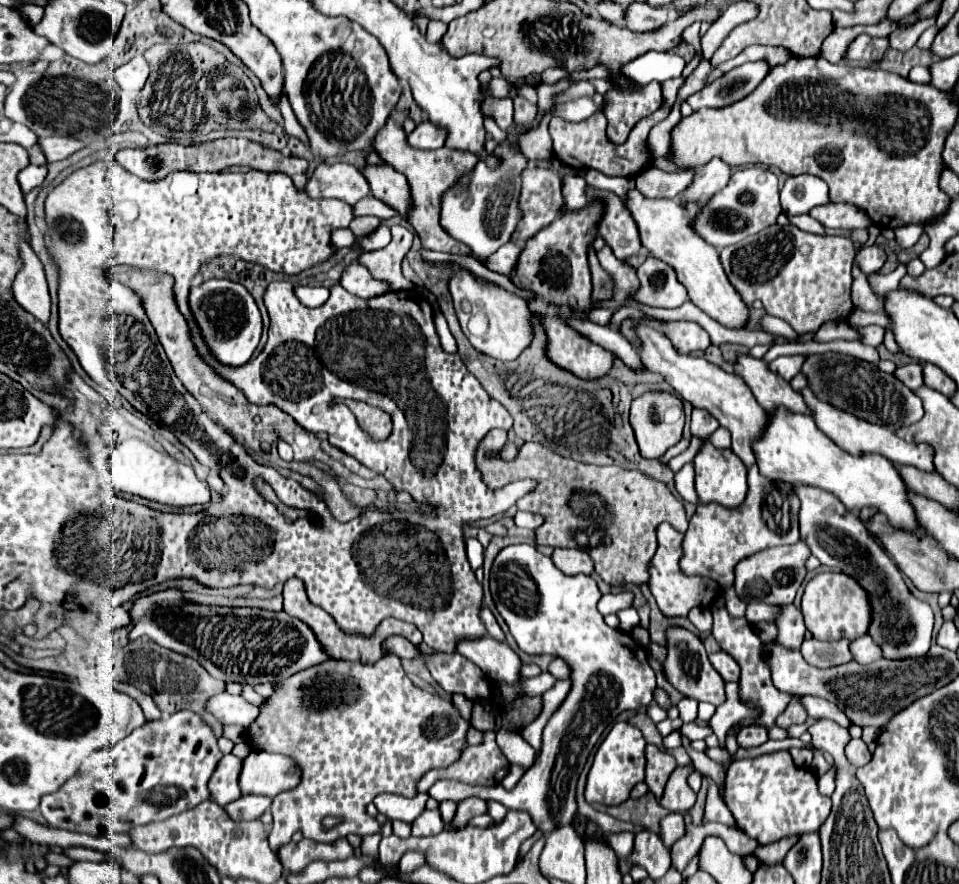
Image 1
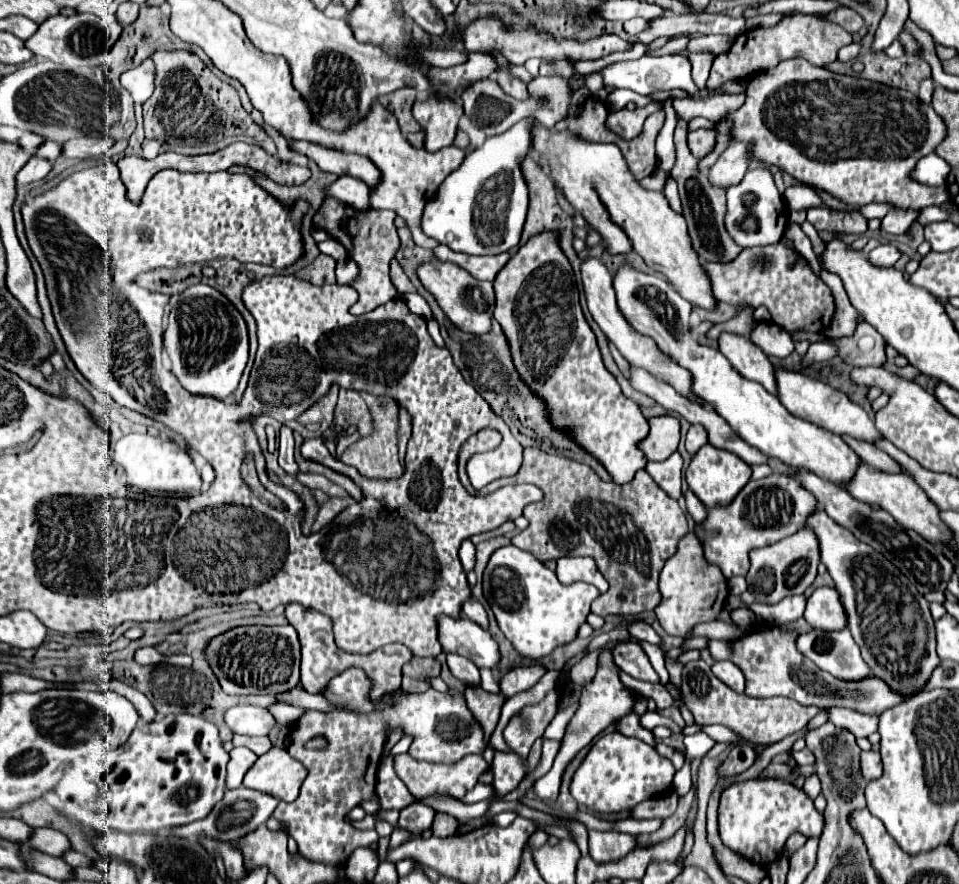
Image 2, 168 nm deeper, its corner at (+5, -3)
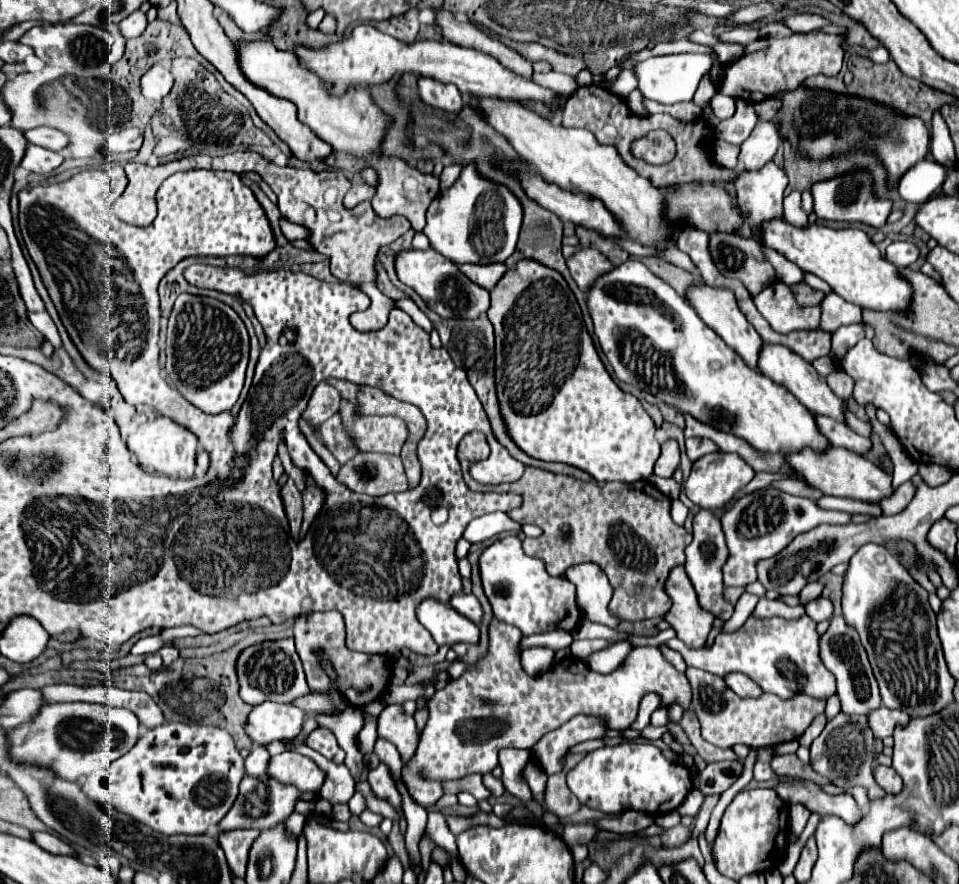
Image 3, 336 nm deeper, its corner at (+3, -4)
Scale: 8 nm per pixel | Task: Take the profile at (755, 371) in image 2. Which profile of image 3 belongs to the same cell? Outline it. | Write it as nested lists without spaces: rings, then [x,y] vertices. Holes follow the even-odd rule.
[[[701,283],[701,285],[689,285],[689,293],[685,293],[687,303],[697,311],[697,315],[731,347],[735,349],[741,357],[745,357],[745,363],[753,369],[757,369],[757,357],[761,351],[761,337],[759,333],[753,329],[753,325],[745,319],[745,315],[741,313],[735,293],[731,289],[711,289],[709,285]]]

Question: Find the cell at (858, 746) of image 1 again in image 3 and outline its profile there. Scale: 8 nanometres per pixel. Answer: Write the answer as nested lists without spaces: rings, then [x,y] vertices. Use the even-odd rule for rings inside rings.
[[[877,765],[877,767],[873,769],[873,773],[875,773],[877,783],[879,783],[887,793],[901,793],[903,781],[901,781],[901,777],[895,773],[895,769],[885,767],[885,765]]]

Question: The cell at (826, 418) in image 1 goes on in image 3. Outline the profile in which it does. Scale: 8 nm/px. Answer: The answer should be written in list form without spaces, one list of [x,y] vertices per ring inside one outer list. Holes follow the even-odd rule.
[[[763,343],[757,367],[759,367],[759,371],[763,375],[771,377],[775,383],[781,383],[783,387],[787,387],[811,413],[819,413],[819,415],[833,417],[837,421],[845,421],[845,417],[843,417],[843,405],[845,403],[829,389],[825,377],[821,377],[809,361],[805,361],[801,355],[793,353],[789,347],[773,345],[773,343]]]

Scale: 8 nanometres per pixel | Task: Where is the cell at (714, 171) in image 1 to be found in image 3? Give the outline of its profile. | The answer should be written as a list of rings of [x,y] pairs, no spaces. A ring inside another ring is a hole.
[[[775,119],[759,121],[749,135],[749,139],[741,145],[739,165],[747,171],[763,167],[767,161],[773,159],[781,145],[781,133]]]

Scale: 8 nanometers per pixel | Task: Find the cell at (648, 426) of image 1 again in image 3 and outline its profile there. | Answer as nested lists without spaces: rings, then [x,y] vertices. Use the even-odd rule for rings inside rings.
[[[667,439],[661,443],[661,455],[655,465],[655,475],[669,479],[673,477],[677,467],[679,467],[679,447],[673,439]]]

